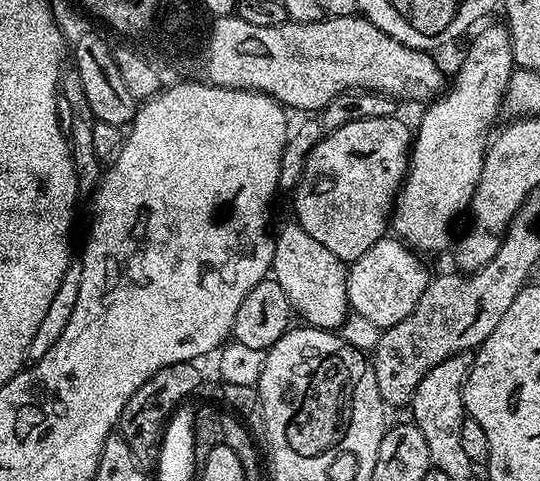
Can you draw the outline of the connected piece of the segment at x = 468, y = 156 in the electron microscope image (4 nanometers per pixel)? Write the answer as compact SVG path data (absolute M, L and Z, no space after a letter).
M506 25L486 26L472 40L455 74L451 91L449 86L446 93L436 97L424 109L428 110L419 122L419 130L417 126L413 134L407 175L403 177L403 184L395 196L393 213L389 219L390 229L400 242L407 243L423 256L435 254L452 245L451 225L455 217L459 213L462 215L471 205L475 185L481 176L483 156L489 145L491 125L499 110L501 114L507 85L516 69L511 35Z

